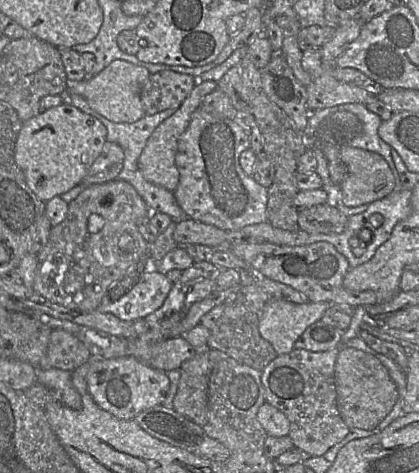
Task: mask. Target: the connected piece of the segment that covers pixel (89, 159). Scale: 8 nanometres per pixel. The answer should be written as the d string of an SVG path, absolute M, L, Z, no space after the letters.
M66 100L23 122L16 140L15 161L24 173L29 188L46 203L82 182L96 158L101 154L106 141L105 125L96 117L83 112Z

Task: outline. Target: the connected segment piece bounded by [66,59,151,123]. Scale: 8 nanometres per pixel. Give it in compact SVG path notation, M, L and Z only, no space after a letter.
M114 60L100 73L80 81L69 81L67 94L83 96L88 104L98 113L116 123L133 123L146 116L143 109L140 91L148 80L147 68L125 60Z

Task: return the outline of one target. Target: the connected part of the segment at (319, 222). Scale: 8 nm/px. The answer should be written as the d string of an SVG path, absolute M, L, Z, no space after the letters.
M327 202L298 208L299 229L307 233L341 233L347 221L345 214Z

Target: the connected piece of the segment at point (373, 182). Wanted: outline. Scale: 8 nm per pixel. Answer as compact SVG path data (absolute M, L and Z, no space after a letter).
M342 145L341 160L346 167L346 176L340 186L345 206L353 207L380 200L395 188L395 178L386 160L378 153L357 147Z

